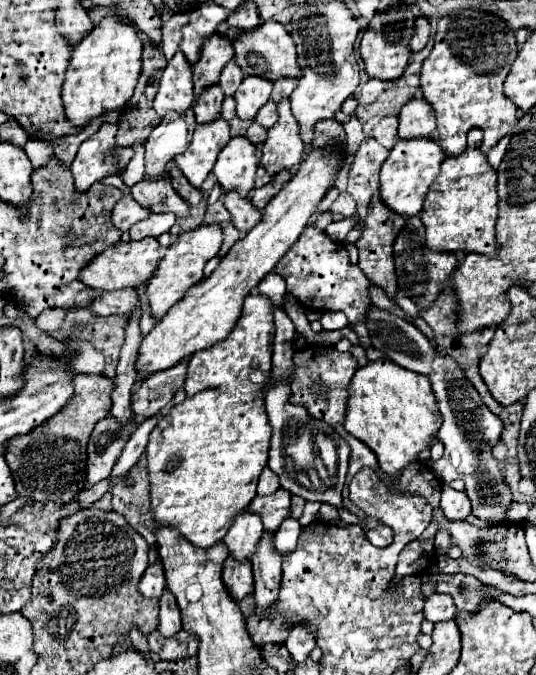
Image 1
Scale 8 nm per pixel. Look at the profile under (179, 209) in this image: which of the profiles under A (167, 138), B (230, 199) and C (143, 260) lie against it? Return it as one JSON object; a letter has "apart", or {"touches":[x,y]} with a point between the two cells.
{"A":{"touches":[155,178]},"B":"apart","C":"apart"}

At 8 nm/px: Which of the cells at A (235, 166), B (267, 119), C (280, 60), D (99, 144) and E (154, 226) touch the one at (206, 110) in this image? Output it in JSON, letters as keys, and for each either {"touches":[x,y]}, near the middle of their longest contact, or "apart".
{"A":"apart","B":"apart","C":"apart","D":"apart","E":"apart"}

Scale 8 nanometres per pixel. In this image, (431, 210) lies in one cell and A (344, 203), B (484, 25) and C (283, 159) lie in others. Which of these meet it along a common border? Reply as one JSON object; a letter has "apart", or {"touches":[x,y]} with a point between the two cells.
{"A":"apart","B":{"touches":[466,143]},"C":"apart"}

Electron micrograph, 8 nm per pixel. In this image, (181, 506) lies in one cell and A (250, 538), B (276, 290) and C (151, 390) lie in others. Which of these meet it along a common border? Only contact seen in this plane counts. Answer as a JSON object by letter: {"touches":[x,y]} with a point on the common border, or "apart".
{"A":{"touches":[232,522]},"B":{"touches":[266,295]},"C":{"touches":[186,373]}}

